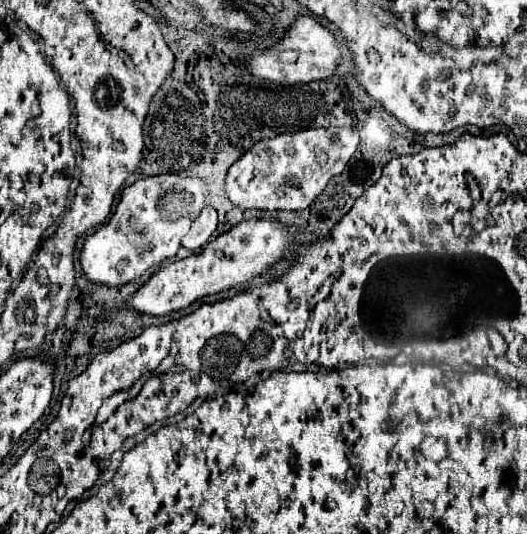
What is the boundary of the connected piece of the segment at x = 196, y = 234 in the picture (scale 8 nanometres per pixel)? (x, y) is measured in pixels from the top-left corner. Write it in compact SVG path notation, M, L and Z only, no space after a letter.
M204 205L202 213L198 213L198 217L194 219L194 225L190 227L190 231L184 235L182 245L190 251L198 251L200 247L204 247L212 233L216 231L216 209L210 205Z

